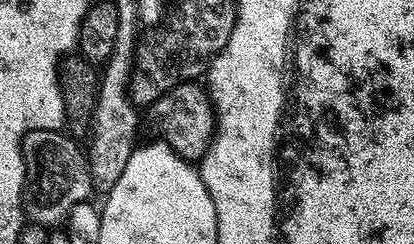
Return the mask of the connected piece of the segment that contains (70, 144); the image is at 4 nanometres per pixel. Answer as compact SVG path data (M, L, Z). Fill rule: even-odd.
M34 130L24 135L20 142L20 149L24 151L24 199L22 207L24 215L33 224L53 226L52 224L63 225L68 219L70 210L74 206L85 203L88 196L94 192L92 183L92 172L88 169L88 157L83 147L79 148L74 141L60 130Z

